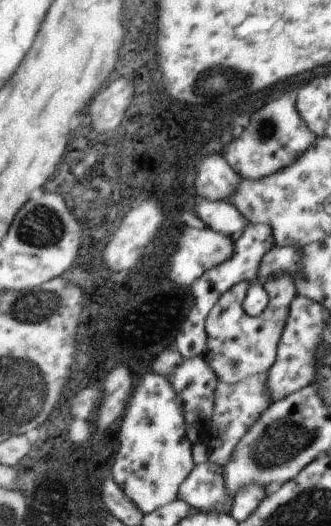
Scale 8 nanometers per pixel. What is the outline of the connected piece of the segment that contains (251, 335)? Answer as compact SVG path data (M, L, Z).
M278 273L278 277L266 281L262 287L268 295L268 305L258 317L250 317L242 309L242 301L246 297L248 283L238 283L234 287L230 287L228 291L224 291L218 297L218 301L214 303L214 307L208 311L208 317L204 321L204 329L206 329L204 359L210 363L218 381L222 381L222 383L234 385L234 383L242 381L244 377L266 373L276 361L278 341L282 337L282 331L284 331L284 325L288 319L290 303L298 291L294 289L296 287L294 279L290 275L282 275L282 273Z

